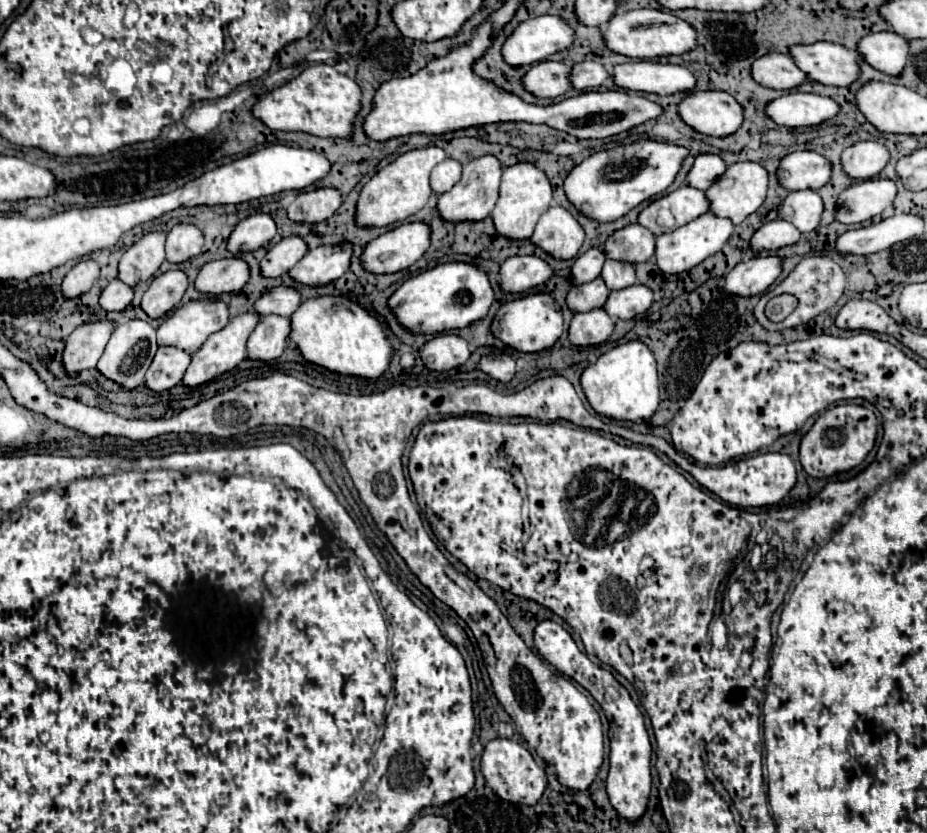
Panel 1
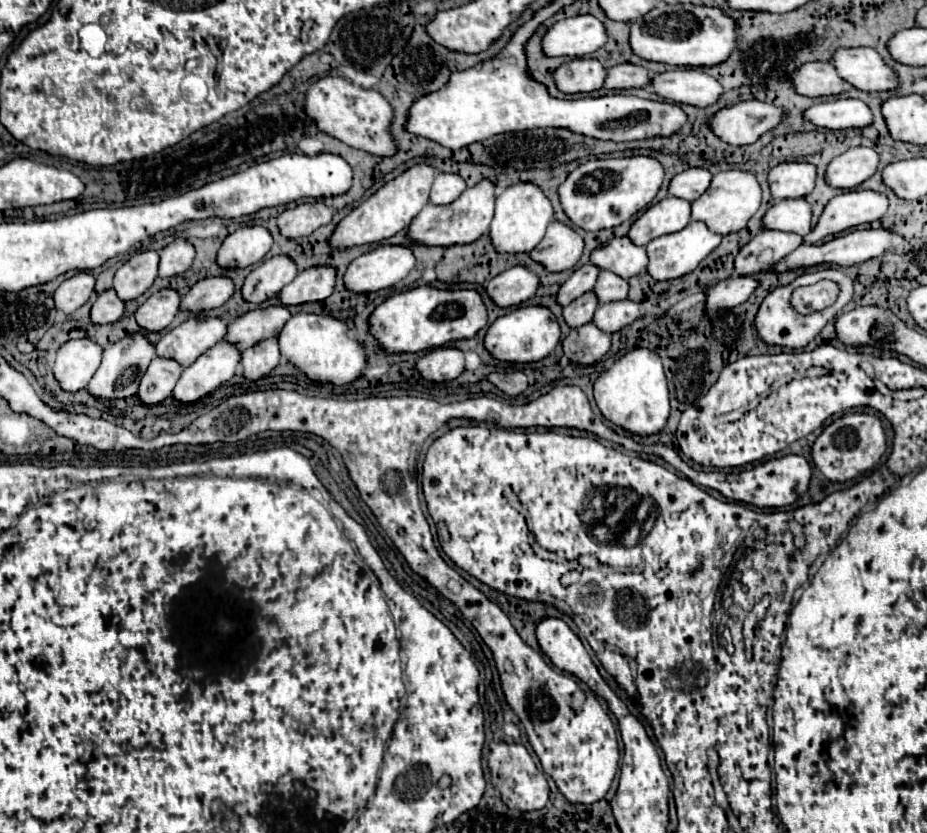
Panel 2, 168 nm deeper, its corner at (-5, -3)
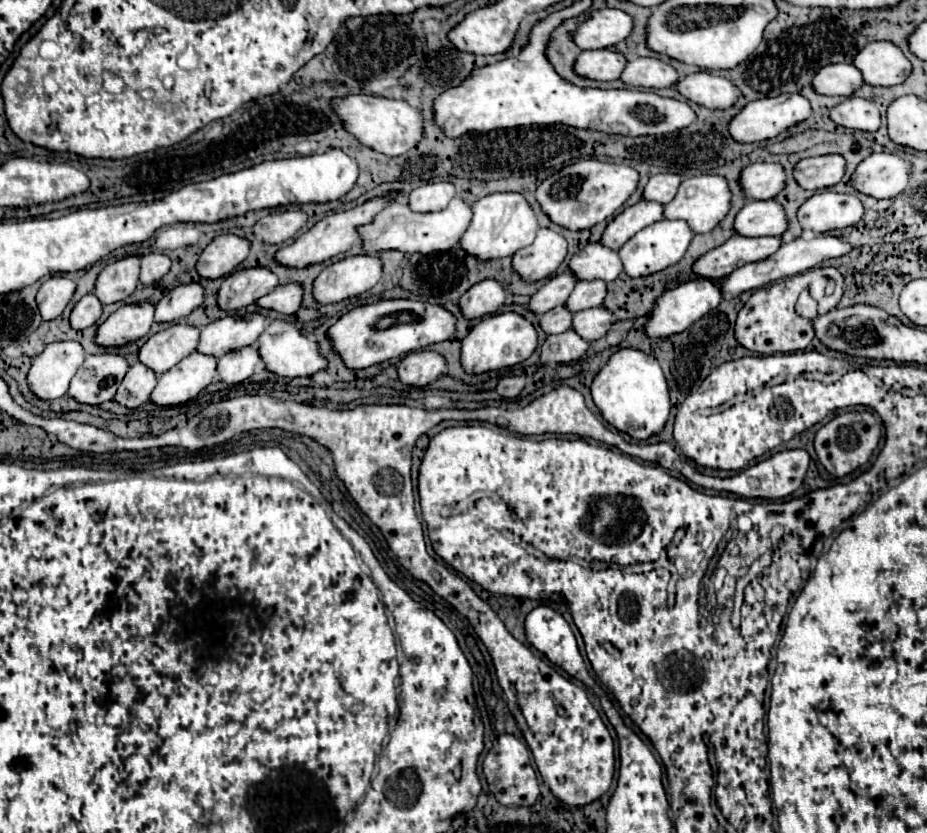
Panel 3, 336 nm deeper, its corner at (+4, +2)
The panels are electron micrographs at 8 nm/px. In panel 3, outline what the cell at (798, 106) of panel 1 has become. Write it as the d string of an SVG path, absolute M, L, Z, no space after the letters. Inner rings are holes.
M849 96L843 102L839 102L837 106L833 106L829 110L829 118L835 124L841 124L845 128L867 130L867 132L877 130L881 124L877 106L871 100L857 98L857 96Z

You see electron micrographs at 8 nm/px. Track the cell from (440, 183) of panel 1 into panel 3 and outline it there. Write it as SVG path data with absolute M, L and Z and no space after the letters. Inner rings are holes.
M427 182L411 192L409 206L415 212L435 212L445 208L453 196L455 186L451 182Z

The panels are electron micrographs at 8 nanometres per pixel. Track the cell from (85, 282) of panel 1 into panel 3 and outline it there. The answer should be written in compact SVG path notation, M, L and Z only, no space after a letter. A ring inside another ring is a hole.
M59 274L45 280L37 292L37 304L43 320L57 318L71 302L75 288L77 288L77 282L69 276Z

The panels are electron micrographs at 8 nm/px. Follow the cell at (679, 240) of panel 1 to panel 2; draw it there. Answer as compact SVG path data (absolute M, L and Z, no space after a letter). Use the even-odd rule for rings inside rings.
M690 221L684 229L676 231L676 233L668 233L662 237L656 237L654 241L650 241L646 245L646 253L648 253L648 269L646 273L656 279L656 281L668 281L668 279L678 279L690 271L694 271L698 267L698 263L708 257L718 243L722 241L722 235L712 233L704 223L700 221Z

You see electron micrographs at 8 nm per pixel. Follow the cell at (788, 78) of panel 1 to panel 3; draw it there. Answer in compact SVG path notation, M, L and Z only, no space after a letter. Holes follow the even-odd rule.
M827 64L811 80L813 90L825 96L851 96L861 84L861 72L853 64Z

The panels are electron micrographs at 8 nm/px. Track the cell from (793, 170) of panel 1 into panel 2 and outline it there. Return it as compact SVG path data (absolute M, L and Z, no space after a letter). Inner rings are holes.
M780 163L768 173L768 185L772 199L796 199L806 197L816 179L816 167L812 163Z

